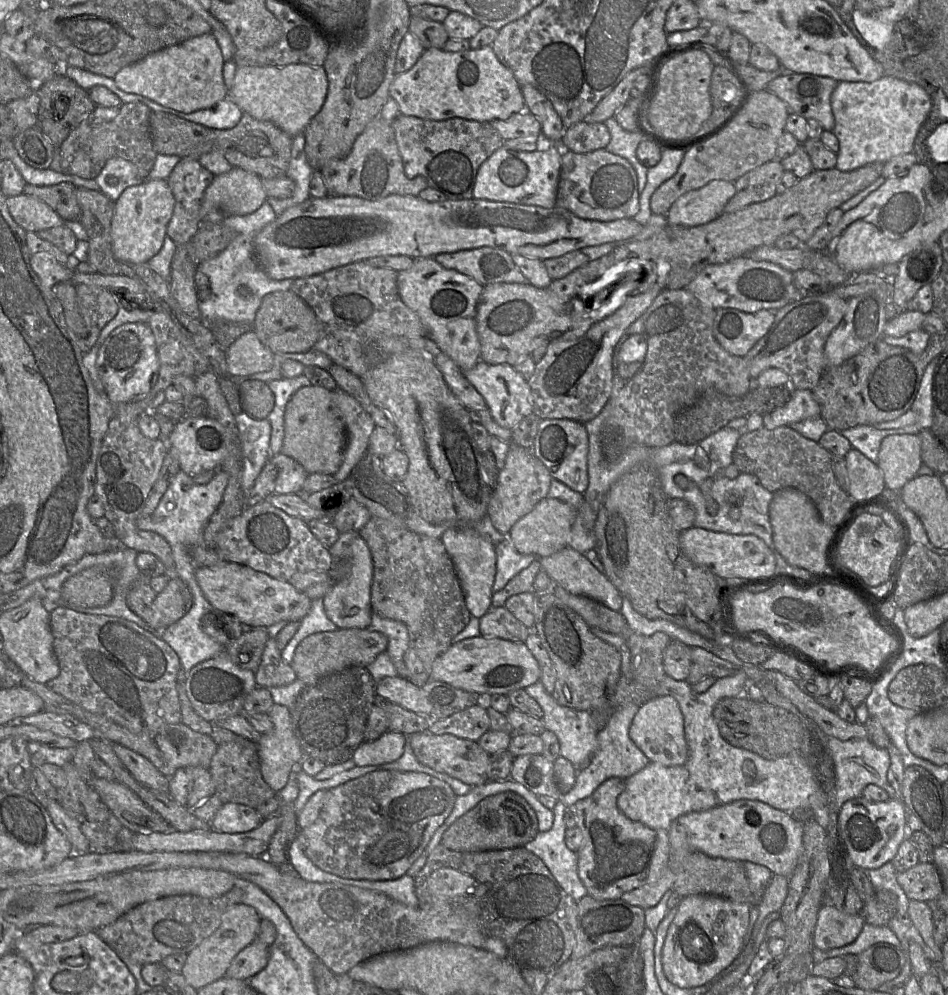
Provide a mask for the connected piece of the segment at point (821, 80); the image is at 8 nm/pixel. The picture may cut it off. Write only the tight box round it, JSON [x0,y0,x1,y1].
[767,72,837,131]

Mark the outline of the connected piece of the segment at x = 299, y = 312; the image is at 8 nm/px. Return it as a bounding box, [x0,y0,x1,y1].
[253,290,324,354]

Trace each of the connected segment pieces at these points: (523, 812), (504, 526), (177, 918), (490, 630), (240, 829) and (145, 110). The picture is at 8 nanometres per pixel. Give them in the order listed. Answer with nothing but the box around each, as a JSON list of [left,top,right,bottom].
[[441,791,538,852],[486,443,553,535],[96,885,243,965],[479,607,531,643],[210,803,263,833],[57,102,157,179]]

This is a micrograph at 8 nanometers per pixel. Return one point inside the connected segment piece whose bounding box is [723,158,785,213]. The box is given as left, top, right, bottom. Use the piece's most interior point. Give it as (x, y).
(758, 185)

